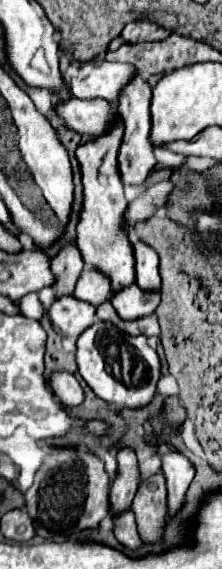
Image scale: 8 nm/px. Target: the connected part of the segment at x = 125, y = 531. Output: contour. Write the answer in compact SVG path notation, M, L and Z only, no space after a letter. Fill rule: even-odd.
M122 511L122 515L112 515L114 523L114 535L120 543L124 543L130 549L136 549L140 545L140 535L136 531L136 521L132 511Z

